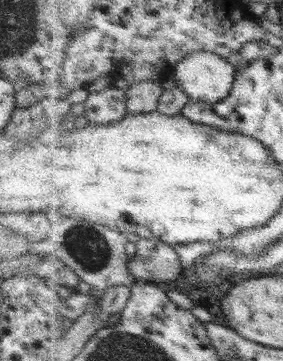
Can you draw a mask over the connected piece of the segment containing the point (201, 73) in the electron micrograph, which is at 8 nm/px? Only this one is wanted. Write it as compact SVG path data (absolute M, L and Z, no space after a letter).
M199 50L188 54L171 76L193 102L216 104L231 95L238 73L222 55Z

